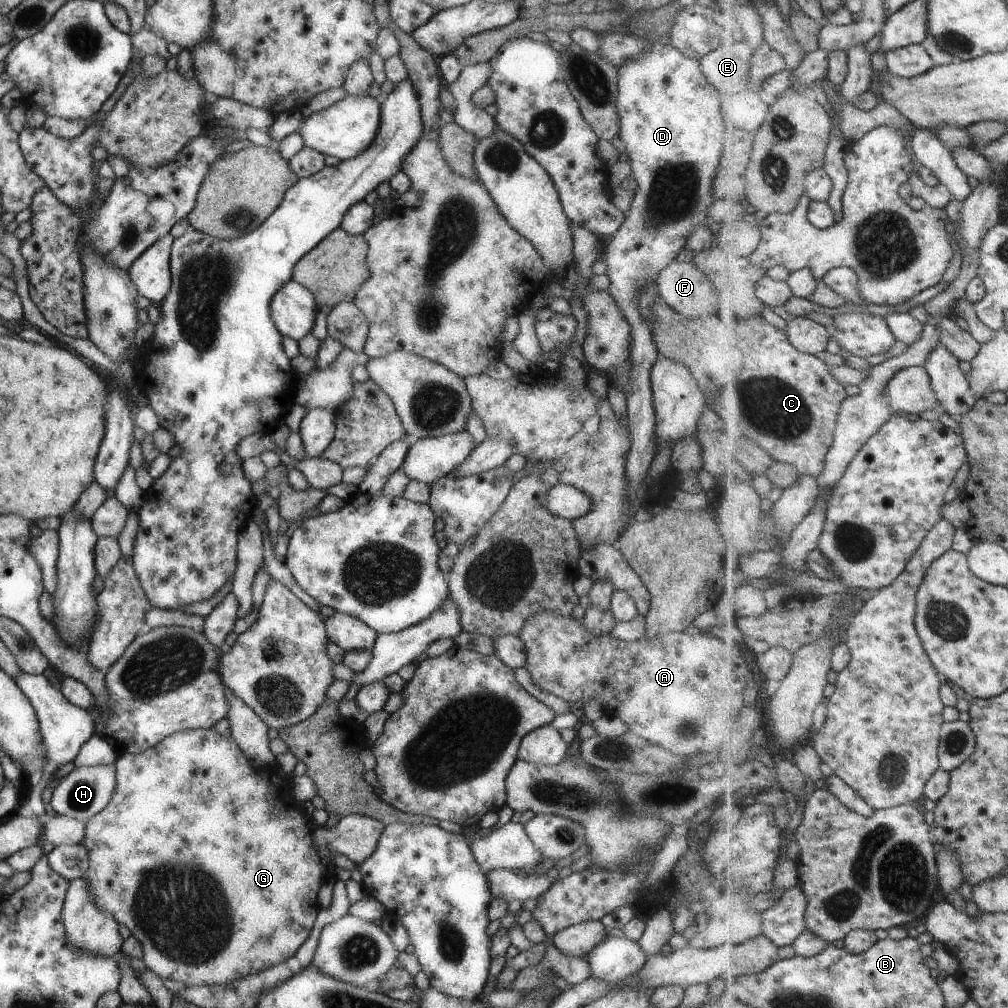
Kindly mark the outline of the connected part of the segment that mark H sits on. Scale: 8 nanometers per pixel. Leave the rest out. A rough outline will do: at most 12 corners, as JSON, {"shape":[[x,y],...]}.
{"shape":[[113,764],[73,768],[51,810],[85,823],[111,799]]}

